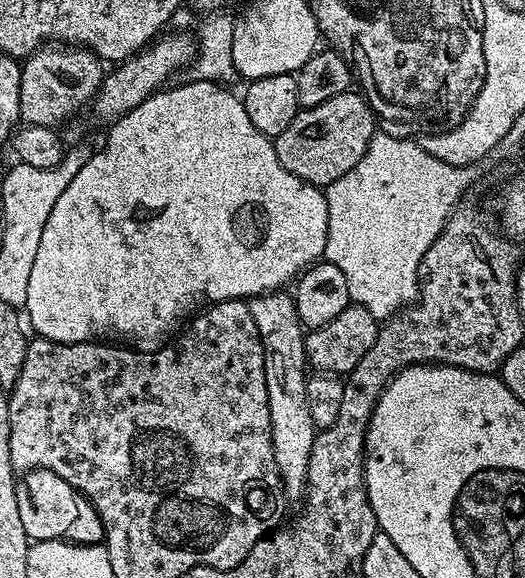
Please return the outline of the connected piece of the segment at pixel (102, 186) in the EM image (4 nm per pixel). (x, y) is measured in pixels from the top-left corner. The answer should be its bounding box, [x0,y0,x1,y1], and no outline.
[23,79,327,353]

